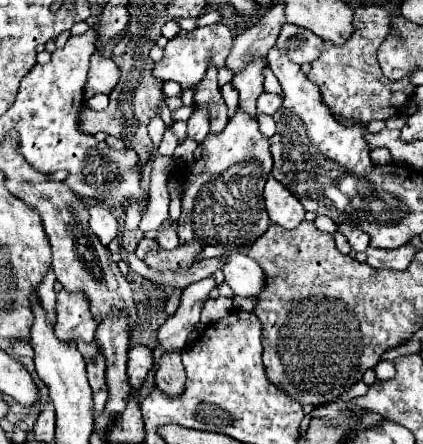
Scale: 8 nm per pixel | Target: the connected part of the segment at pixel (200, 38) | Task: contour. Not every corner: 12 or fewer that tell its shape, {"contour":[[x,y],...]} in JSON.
{"contour":[[218,22],[178,32],[154,76],[192,104],[210,66],[222,68],[234,32]]}

